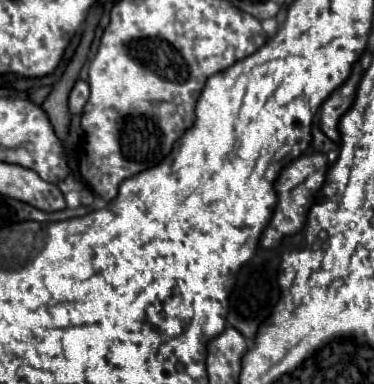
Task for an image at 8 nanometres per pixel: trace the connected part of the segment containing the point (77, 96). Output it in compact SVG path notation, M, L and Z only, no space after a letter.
M78 80L70 92L70 114L82 114L84 104L88 102L88 94L90 94L88 82Z

